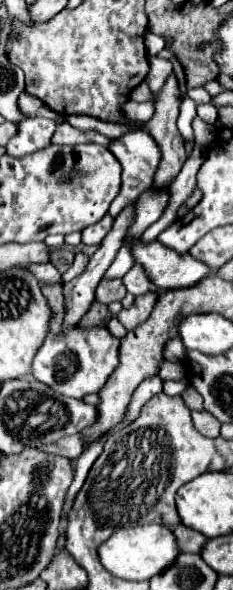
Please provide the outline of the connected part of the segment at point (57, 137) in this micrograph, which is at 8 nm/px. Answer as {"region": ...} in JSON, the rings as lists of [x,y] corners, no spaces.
{"region":[[[62,122],[56,128],[56,134],[52,136],[52,144],[84,144],[84,142],[94,142],[94,144],[102,144],[108,146],[112,140],[110,138],[98,134],[98,132],[80,132],[76,128],[72,128],[68,122]]]}

